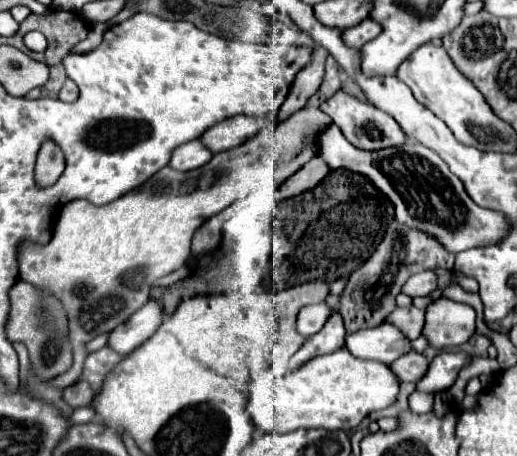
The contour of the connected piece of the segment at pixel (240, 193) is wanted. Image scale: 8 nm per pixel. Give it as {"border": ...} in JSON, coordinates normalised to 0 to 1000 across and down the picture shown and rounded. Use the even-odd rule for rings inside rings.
{"border":[[[594,235],[563,252],[555,265],[536,270],[528,287],[528,305],[516,322],[501,327],[489,314],[470,314],[447,331],[420,336],[400,362],[377,375],[338,375],[331,366],[311,371],[284,406],[265,419],[238,428],[234,436],[188,454],[164,436],[133,441],[122,450],[114,480],[106,489],[103,524],[79,550],[48,550],[41,555],[37,537],[37,607],[56,616],[79,634],[99,638],[110,647],[133,691],[137,704],[137,752],[141,761],[157,761],[164,779],[168,752],[195,730],[219,726],[226,713],[246,704],[265,678],[273,678],[288,660],[288,634],[296,621],[346,586],[358,581],[369,555],[369,524],[377,507],[412,471],[439,458],[451,441],[482,428],[485,406],[493,401],[493,362],[501,353],[532,353],[532,410],[547,406],[567,379],[574,379],[594,353],[617,340],[613,300],[640,274],[640,257],[625,248],[617,235]]]}

